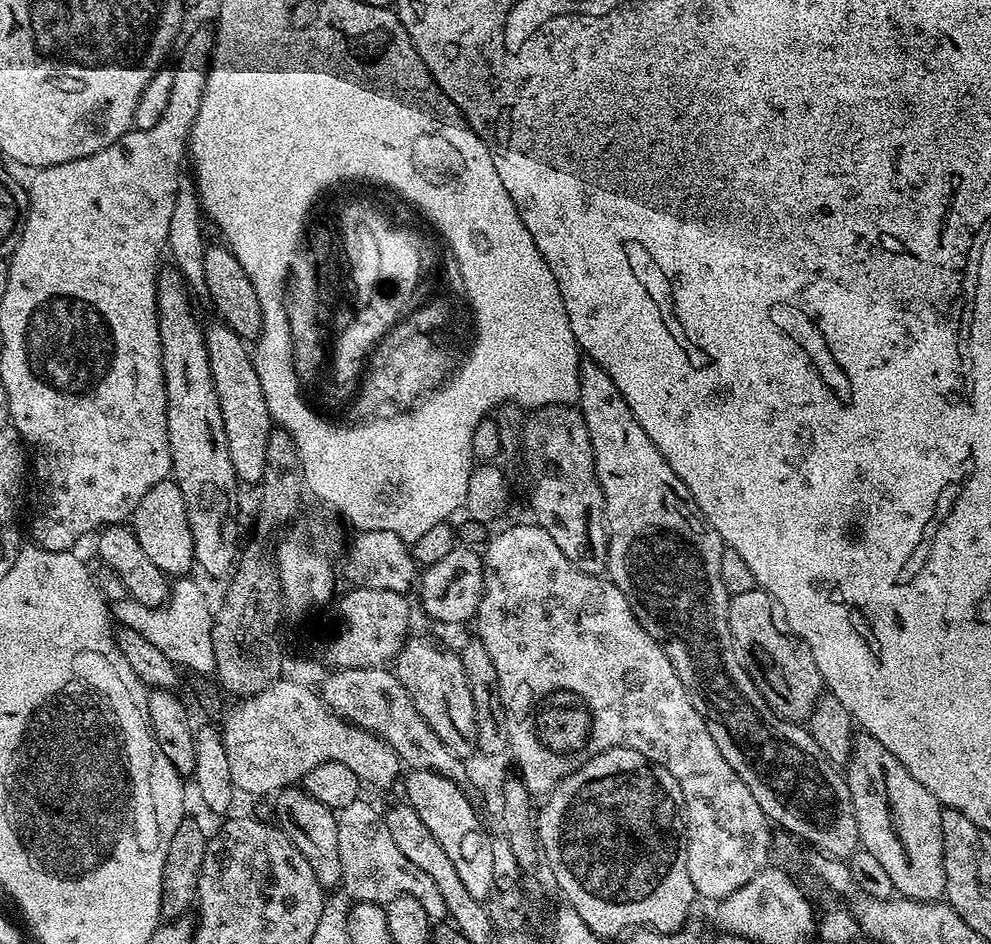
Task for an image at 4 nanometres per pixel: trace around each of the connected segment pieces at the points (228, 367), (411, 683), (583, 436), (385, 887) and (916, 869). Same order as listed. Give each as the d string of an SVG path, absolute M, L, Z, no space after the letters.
M216 322L212 329L209 327L204 341L210 358L210 374L222 410L230 462L243 483L245 480L248 484L259 485L264 476L265 448L274 429L274 421L268 413L266 394L262 394L262 382L258 382L258 374L252 365L252 352L246 341L223 322Z
M412 634L404 641L404 649L394 661L394 671L426 726L442 738L448 751L461 758L468 758L471 752L477 751L474 698L470 698L470 686L455 651L447 652L442 645Z
M549 404L543 408L535 409L524 420L524 429L520 432L520 452L524 455L524 468L528 471L528 480L532 483L532 516L531 519L540 525L542 530L546 530L546 534L550 534L550 538L554 538L554 543L558 545L558 550L562 550L562 554L566 554L566 558L575 568L582 570L591 576L600 576L608 567L608 526L604 514L604 491L600 485L600 479L596 473L596 459L594 458L594 450L590 442L590 434L584 425L584 418L580 415L575 407L567 404Z
M361 798L350 802L350 806L336 812L338 822L338 858L342 858L342 888L353 901L362 904L378 904L386 906L391 900L400 896L409 896L422 902L422 910L426 910L429 921L440 922L445 919L444 903L438 886L434 886L434 878L426 874L426 870L418 870L402 850L390 838L390 830L386 830L383 815L375 812Z
M867 734L855 737L852 756L846 765L846 779L850 790L850 802L854 806L854 818L863 851L874 854L886 874L890 874L893 889L905 900L939 901L944 896L946 870L944 869L944 843L942 842L941 804L878 742Z

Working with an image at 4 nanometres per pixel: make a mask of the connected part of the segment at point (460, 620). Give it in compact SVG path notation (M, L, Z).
M454 546L446 558L427 565L419 573L420 604L432 620L440 624L464 624L475 621L476 611L484 597L484 561L472 548Z

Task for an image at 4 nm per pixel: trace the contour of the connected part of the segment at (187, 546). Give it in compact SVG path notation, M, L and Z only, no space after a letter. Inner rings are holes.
M169 478L158 482L158 486L150 486L146 498L138 502L132 511L130 527L138 538L138 546L169 578L184 578L194 568L194 538L190 534L190 522L186 514L186 502L182 498L182 490L178 490L176 481Z

